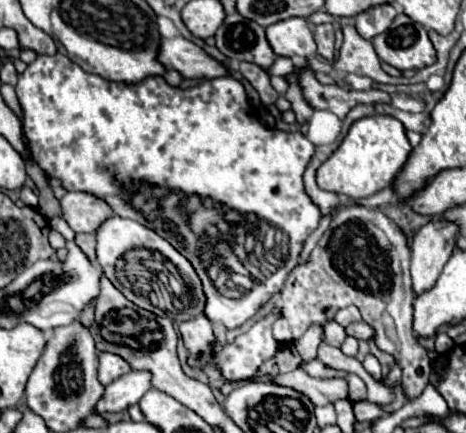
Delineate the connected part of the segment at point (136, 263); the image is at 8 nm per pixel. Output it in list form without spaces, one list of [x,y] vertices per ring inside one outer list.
[[[111,217],[97,229],[97,261],[109,281],[137,307],[183,323],[205,311],[205,293],[193,265],[163,237],[145,225]]]

